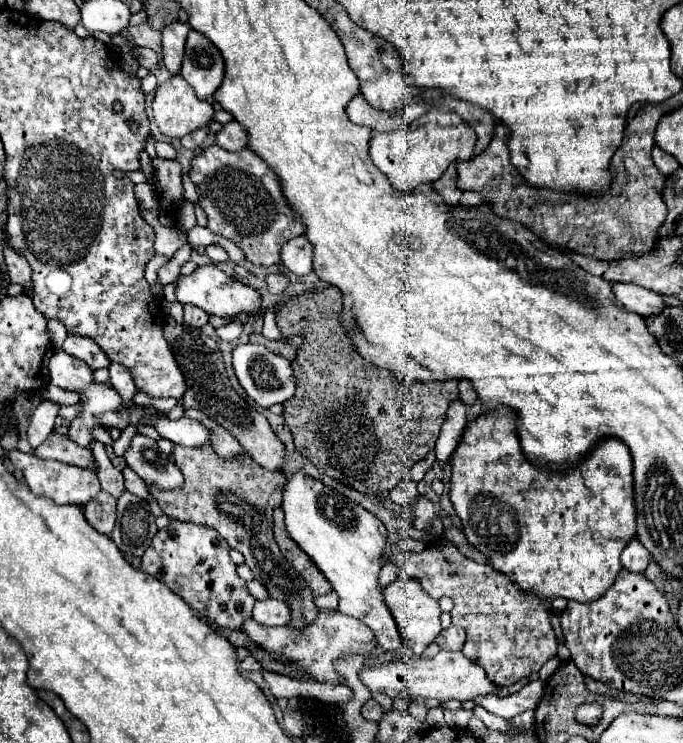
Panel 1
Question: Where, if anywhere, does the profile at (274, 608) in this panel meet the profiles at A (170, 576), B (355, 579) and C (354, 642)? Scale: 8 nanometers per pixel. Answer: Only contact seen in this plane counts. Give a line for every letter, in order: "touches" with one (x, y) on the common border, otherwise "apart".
A: touches (252, 608)
B: apart
C: touches (267, 626)

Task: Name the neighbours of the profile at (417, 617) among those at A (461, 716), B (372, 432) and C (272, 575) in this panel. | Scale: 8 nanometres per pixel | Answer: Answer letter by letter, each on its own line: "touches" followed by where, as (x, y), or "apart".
A: apart
B: apart
C: apart

